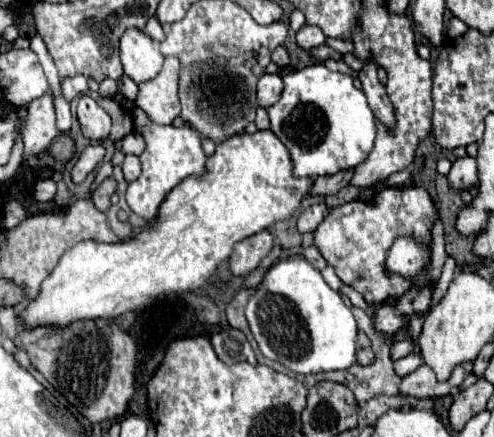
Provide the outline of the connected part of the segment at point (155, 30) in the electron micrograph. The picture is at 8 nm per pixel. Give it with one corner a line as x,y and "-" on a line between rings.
150,18
150,20
148,20
144,32
146,32
152,40
156,40
156,42
162,42
162,40
164,40
164,28
160,26
160,22
158,22
156,18

